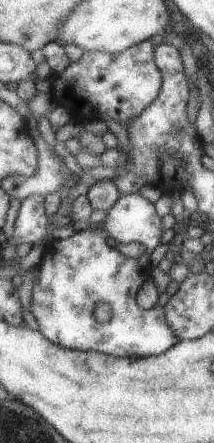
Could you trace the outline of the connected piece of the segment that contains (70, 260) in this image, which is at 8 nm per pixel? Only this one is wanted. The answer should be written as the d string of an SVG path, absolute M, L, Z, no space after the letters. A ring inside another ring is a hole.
M138 193L122 194L110 209L106 210L105 220L94 228L75 231L65 239L52 239L46 244L38 264L38 279L31 289L31 300L28 311L32 313L38 331L53 344L63 348L102 352L119 358L148 357L162 353L178 343L179 337L166 321L162 302L144 310L136 304L136 293L149 277L150 252L160 242L162 233L161 217L154 211L154 206ZM137 241L144 245L144 251L137 258L123 255L118 247L126 247L126 243ZM98 301L108 302L112 318L109 323L100 324L92 316L92 307Z

